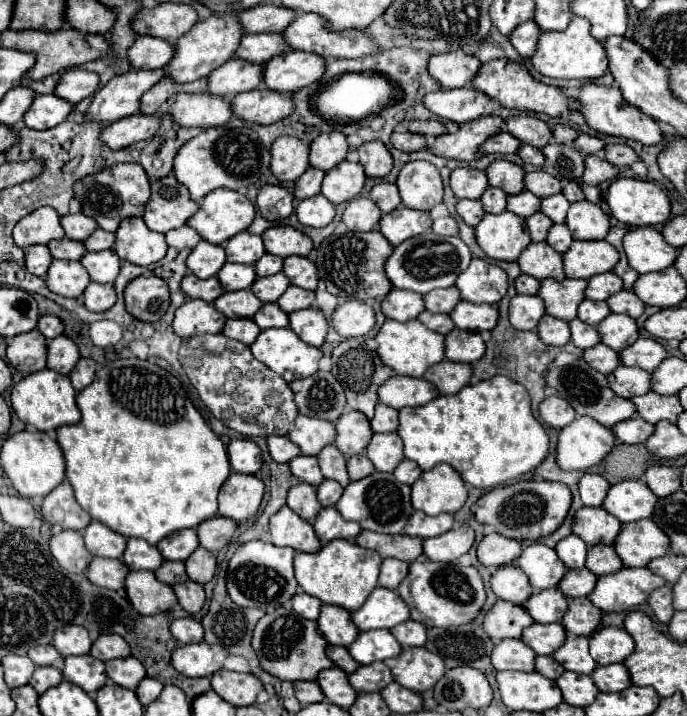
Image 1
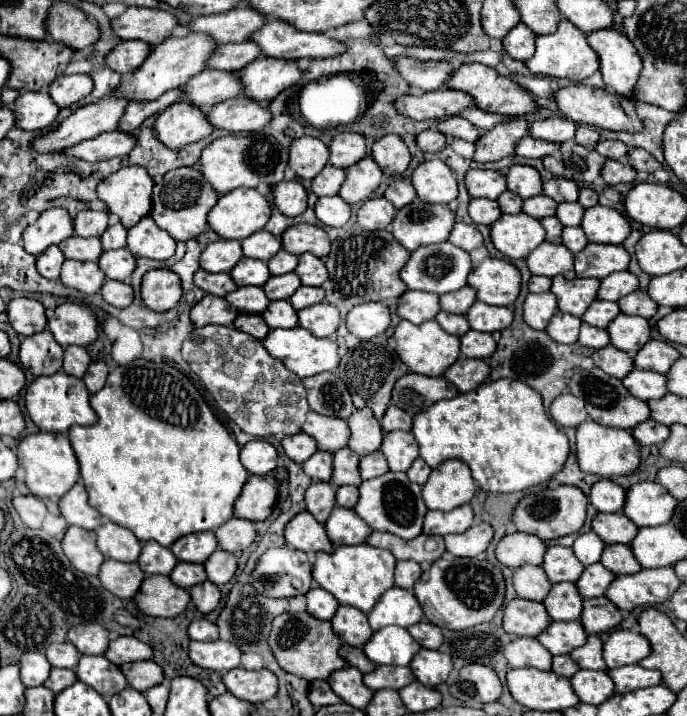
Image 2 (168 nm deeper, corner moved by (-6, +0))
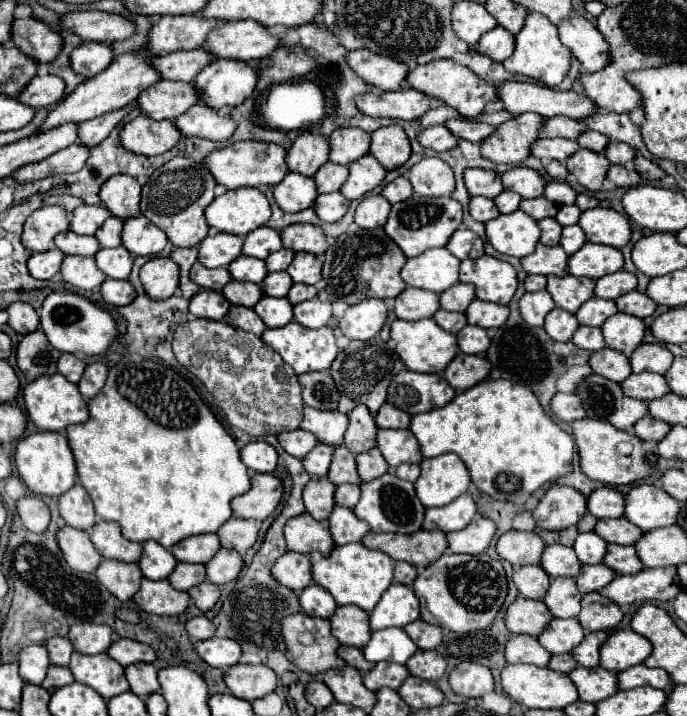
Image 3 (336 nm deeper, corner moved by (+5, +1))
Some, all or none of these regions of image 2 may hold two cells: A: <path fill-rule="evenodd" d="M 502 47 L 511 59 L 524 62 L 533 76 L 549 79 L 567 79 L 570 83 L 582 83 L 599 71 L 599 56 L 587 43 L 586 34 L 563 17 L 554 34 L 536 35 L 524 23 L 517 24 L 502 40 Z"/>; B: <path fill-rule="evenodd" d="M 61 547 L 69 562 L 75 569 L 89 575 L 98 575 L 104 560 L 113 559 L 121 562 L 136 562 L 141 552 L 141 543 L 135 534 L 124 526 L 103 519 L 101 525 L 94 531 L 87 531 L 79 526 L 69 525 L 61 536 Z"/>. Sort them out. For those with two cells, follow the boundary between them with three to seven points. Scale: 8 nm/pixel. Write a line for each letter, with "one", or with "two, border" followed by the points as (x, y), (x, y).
A: two, border (536, 35), (534, 52), (525, 62)
B: two, border (95, 530), (96, 546), (106, 558)

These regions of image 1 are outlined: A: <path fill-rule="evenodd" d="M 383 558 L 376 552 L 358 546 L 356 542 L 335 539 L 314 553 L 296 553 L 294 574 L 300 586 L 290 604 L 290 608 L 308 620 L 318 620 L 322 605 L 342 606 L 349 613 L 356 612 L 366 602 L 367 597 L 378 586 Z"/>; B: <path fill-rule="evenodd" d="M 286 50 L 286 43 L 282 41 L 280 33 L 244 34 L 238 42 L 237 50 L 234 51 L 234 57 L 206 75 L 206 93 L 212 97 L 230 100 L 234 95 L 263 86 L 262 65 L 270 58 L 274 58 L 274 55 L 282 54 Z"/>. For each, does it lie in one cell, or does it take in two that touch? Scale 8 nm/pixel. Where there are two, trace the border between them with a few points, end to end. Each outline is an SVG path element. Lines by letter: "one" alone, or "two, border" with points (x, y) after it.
A: two, border (300, 589), (316, 597), (322, 604)
B: two, border (233, 57), (239, 57), (252, 64), (261, 65)

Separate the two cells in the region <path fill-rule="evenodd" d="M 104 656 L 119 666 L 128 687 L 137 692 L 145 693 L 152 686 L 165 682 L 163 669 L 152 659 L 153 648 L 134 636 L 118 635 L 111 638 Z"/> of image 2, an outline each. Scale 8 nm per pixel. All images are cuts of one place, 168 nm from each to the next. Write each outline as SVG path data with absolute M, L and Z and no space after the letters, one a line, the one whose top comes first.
M118 635L111 638L104 656L116 666L122 666L129 662L152 659L153 648L134 636Z
M153 659L129 662L119 668L127 679L128 687L137 692L145 693L152 686L165 682L163 669Z

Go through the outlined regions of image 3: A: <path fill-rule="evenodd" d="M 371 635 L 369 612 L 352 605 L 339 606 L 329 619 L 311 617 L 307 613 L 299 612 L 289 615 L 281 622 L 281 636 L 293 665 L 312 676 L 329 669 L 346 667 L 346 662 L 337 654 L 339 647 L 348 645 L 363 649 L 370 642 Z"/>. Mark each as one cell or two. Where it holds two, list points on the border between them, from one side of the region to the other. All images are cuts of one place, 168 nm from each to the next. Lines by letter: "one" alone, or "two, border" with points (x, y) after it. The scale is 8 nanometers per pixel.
A: two, border (329, 619), (331, 633), (341, 644)

